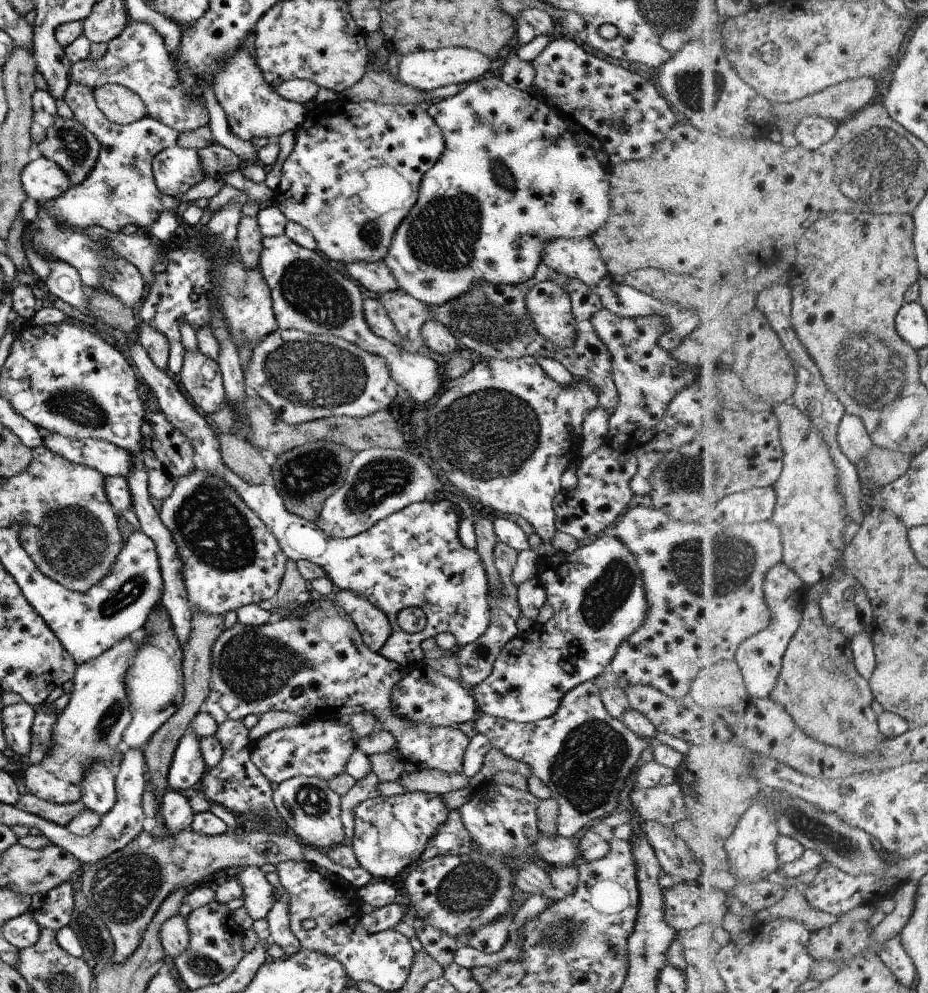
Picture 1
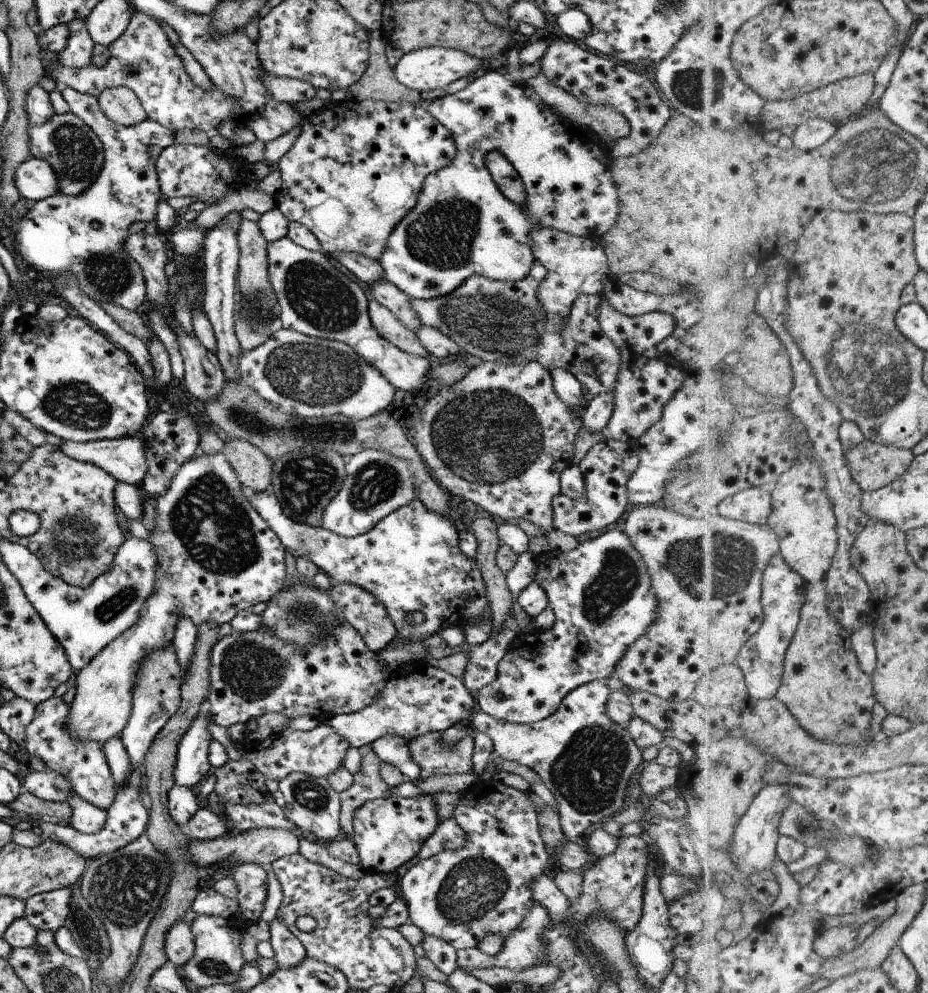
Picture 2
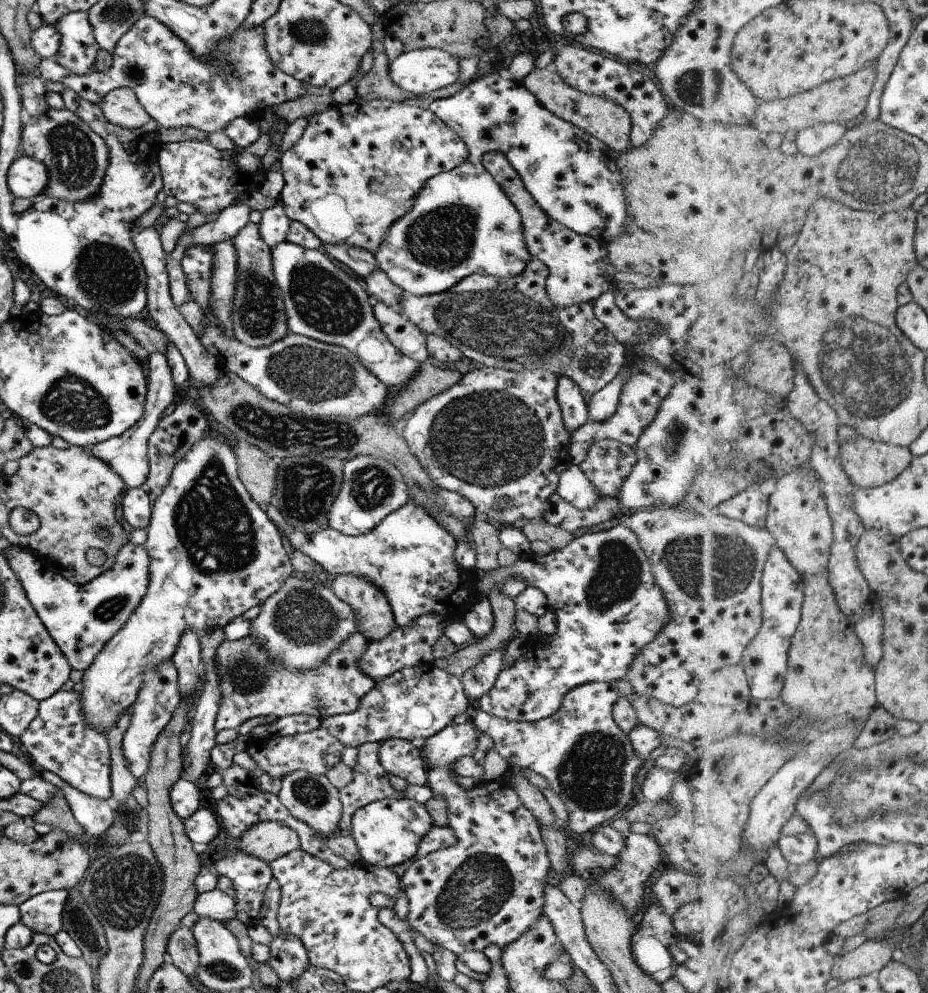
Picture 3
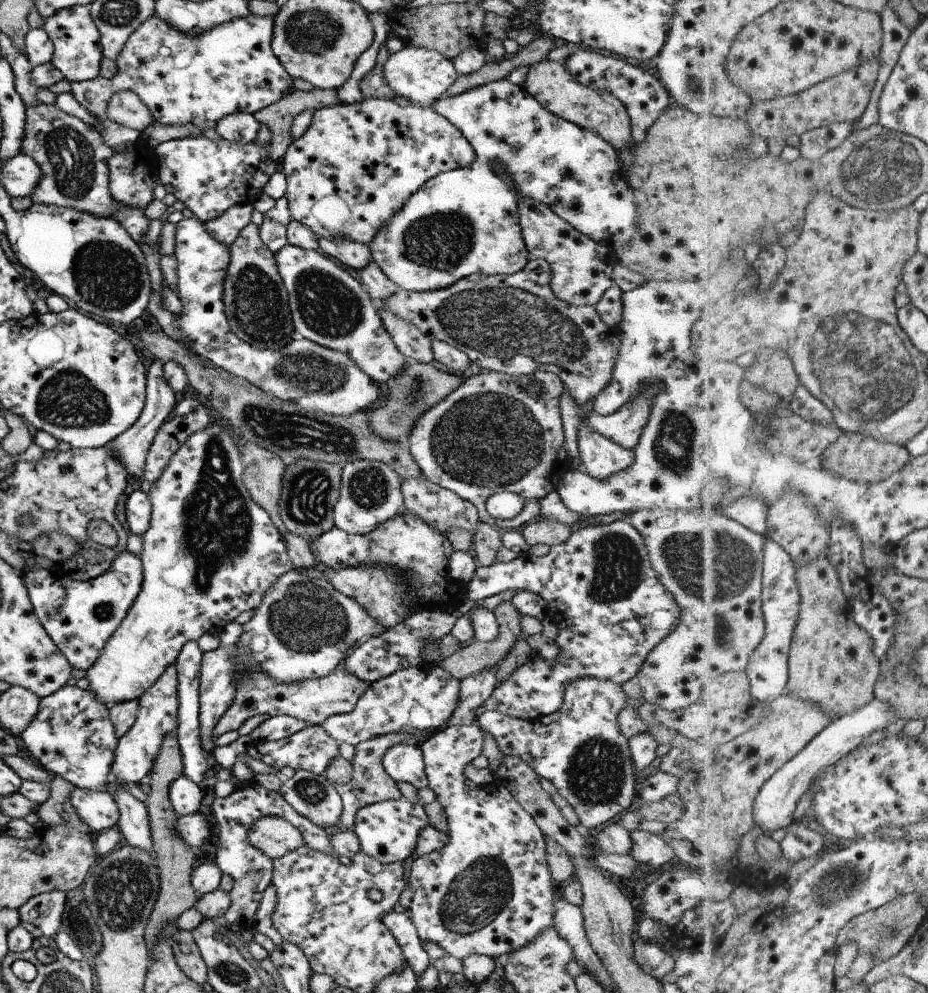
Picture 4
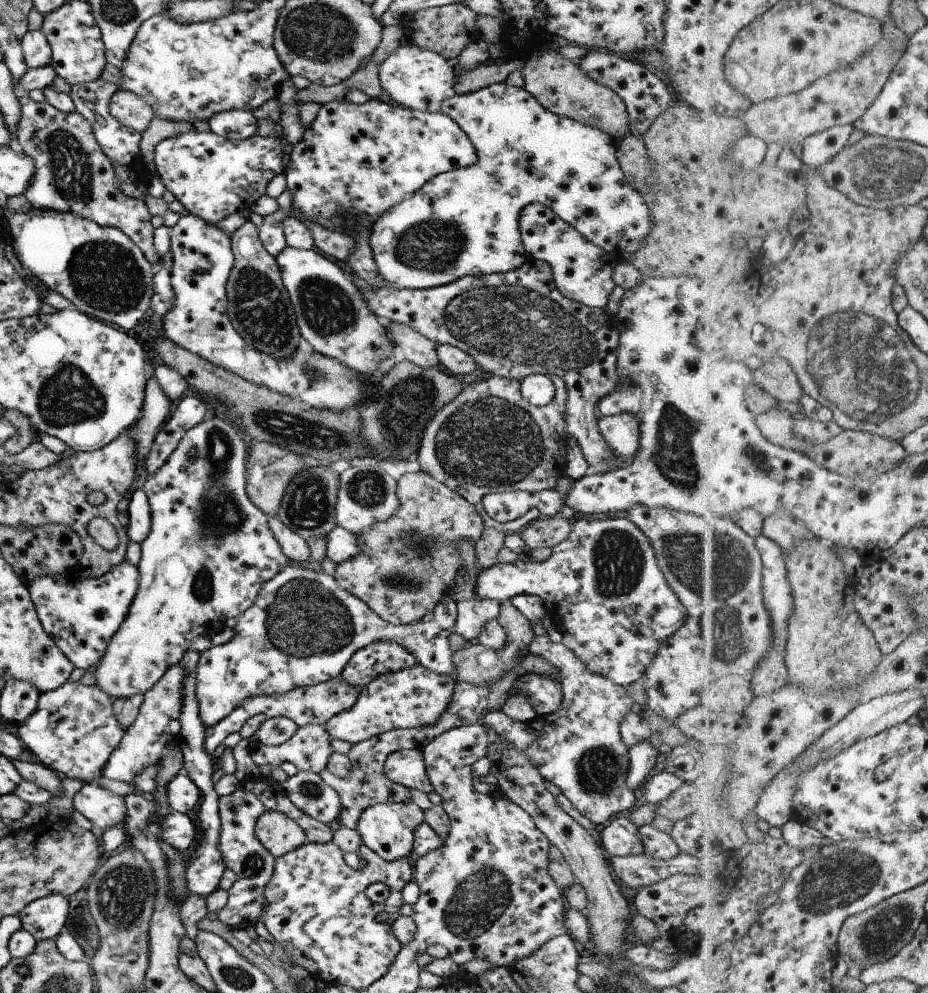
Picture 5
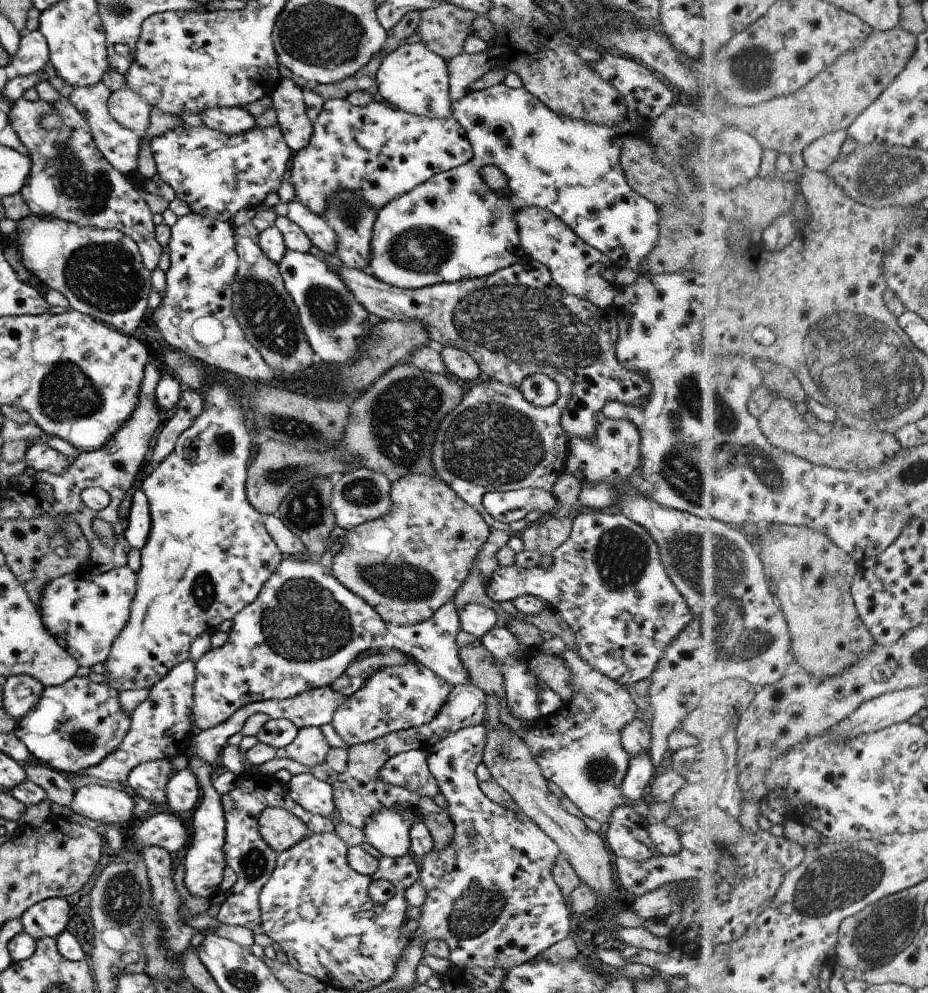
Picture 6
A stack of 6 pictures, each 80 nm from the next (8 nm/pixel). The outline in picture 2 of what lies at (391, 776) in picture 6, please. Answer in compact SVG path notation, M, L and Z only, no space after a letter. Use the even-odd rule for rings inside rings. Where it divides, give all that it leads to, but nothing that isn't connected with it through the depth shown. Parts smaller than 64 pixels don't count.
M384 734L378 739L372 740L368 745L379 760L398 768L404 779L409 782L421 779L422 770L410 757L406 740L403 737Z

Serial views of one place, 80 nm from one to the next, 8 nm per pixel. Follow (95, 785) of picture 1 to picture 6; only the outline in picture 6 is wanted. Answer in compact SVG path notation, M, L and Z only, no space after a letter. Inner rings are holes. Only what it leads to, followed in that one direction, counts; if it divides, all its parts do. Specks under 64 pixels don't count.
M73 676L63 684L45 687L36 703L16 722L12 733L25 745L28 754L35 756L53 770L65 775L77 775L99 764L113 752L130 725L130 717L119 706L118 692L105 683L89 682L87 677Z

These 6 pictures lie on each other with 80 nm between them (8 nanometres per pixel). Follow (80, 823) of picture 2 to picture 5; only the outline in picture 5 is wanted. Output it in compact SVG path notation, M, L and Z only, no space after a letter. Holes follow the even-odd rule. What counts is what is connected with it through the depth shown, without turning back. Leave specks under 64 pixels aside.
M83 783L73 795L72 805L74 810L89 820L96 833L122 823L125 818L122 797L95 783Z

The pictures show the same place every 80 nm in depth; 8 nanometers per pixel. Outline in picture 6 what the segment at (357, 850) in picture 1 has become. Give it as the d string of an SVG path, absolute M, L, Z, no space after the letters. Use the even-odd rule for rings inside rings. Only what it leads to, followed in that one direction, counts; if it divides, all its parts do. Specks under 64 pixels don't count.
M381 807L366 818L361 830L364 842L383 856L399 858L409 852L411 825L419 821L416 809L395 810Z

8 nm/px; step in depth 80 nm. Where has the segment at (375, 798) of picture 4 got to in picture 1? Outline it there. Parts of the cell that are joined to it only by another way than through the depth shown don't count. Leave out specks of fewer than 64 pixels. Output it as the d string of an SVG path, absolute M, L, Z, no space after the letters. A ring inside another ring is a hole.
M370 771L364 778L355 781L355 784L349 790L340 796L340 821L344 830L345 841L348 841L352 835L353 824L353 811L355 806L365 799L376 797L379 791L375 790L375 785L379 781L375 774Z

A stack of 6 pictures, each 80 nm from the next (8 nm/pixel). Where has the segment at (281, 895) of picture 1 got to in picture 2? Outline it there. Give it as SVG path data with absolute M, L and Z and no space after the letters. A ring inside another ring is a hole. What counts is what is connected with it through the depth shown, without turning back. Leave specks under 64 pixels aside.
M277 914L268 922L268 931L268 941L275 954L273 960L279 968L298 965L306 956L303 945L287 930Z

